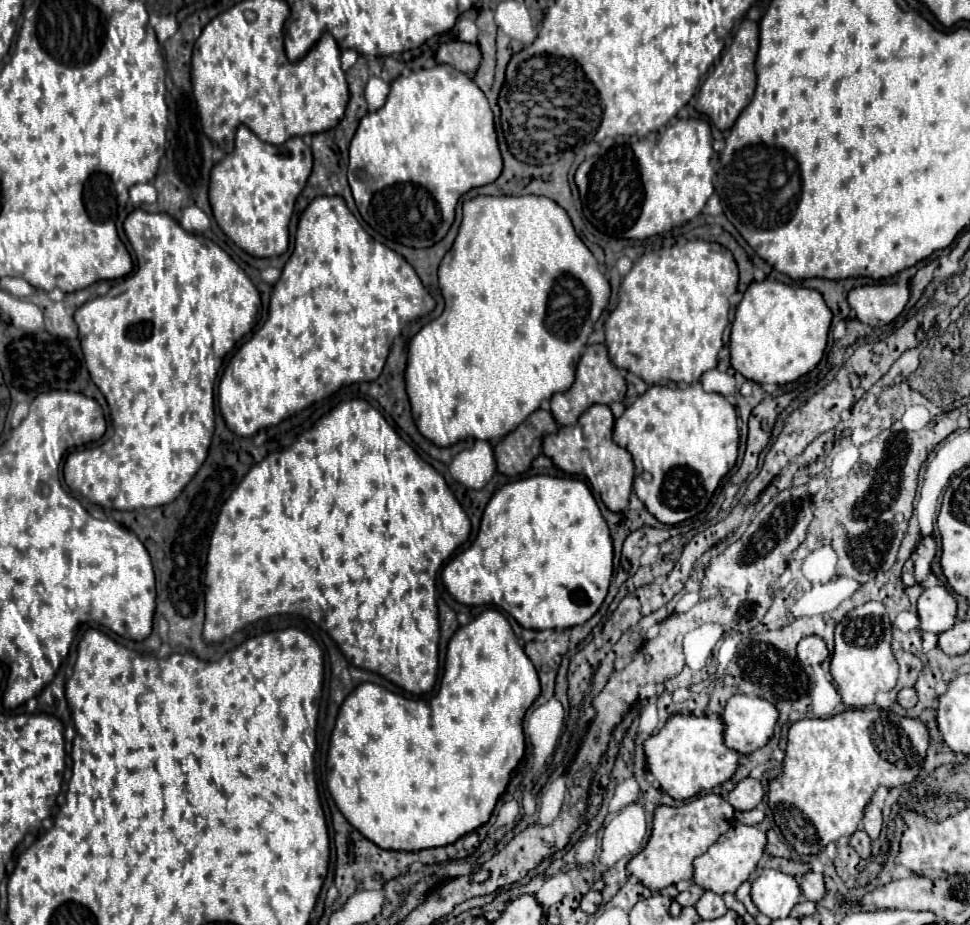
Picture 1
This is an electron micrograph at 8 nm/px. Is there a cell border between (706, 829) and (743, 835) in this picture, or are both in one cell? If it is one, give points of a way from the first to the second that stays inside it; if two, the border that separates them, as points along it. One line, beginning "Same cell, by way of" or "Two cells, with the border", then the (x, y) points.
Two cells, with the border (693, 882), (693, 862), (695, 858), (704, 854), (736, 823)

